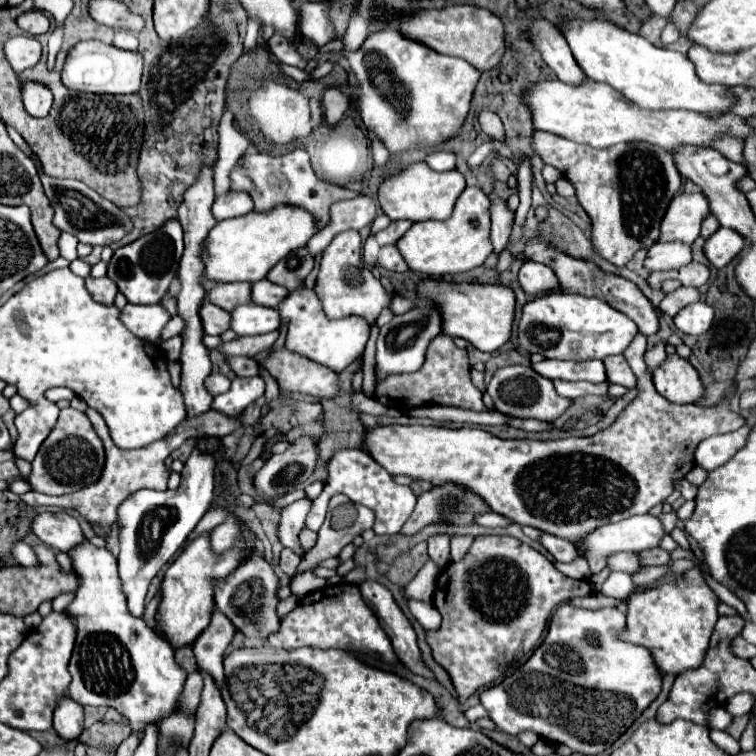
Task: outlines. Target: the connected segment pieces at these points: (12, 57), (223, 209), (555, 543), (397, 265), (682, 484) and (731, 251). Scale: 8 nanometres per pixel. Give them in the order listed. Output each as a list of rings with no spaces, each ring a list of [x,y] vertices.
[[[28,35],[12,37],[4,43],[4,55],[16,73],[22,73],[28,67],[34,67],[40,61],[40,43],[34,41],[14,41],[14,39],[34,39]]]
[[[232,189],[228,193],[216,197],[216,201],[212,205],[212,213],[214,213],[216,221],[240,217],[252,209],[254,209],[254,201],[250,199],[250,195],[244,191],[232,191]]]
[[[542,535],[542,541],[540,541],[552,555],[556,561],[562,561],[562,563],[572,563],[574,559],[578,559],[576,555],[576,549],[572,543],[564,541],[564,539],[558,539],[558,537],[552,537],[552,535]]]
[[[386,245],[386,247],[380,249],[380,253],[378,253],[378,265],[384,267],[384,269],[388,269],[388,271],[398,271],[398,273],[408,271],[408,265],[402,259],[402,255],[400,255],[400,251],[398,251],[396,245]]]
[[[686,479],[676,481],[674,483],[674,488],[681,492],[685,500],[693,500],[698,490],[697,486],[689,483]]]
[[[720,227],[704,245],[704,253],[714,267],[726,267],[744,247],[744,237],[734,229]]]

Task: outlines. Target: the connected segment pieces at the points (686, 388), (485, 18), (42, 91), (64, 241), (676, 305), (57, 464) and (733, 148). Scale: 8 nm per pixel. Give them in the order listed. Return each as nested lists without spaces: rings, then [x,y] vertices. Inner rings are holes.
[[[678,353],[666,355],[662,367],[652,371],[656,391],[672,403],[696,403],[704,395],[704,385],[688,359]]]
[[[450,5],[440,11],[438,9],[412,11],[406,13],[406,17],[410,19],[406,19],[398,27],[404,35],[410,35],[410,39],[418,39],[420,43],[428,43],[428,47],[434,47],[434,51],[438,53],[466,59],[478,71],[494,69],[506,51],[504,23],[498,15],[490,13],[488,9],[474,5]]]
[[[22,81],[22,103],[32,117],[46,117],[52,107],[52,91],[38,81]]]
[[[62,233],[60,241],[58,241],[58,247],[60,247],[60,255],[74,261],[78,255],[76,255],[76,245],[78,245],[78,239],[76,235],[72,233]]]
[[[680,287],[680,289],[676,289],[674,293],[668,293],[668,297],[658,305],[658,309],[660,309],[662,313],[670,315],[670,317],[676,317],[676,313],[678,313],[680,309],[684,309],[686,305],[698,301],[698,297],[700,297],[698,289]]]
[[[66,407],[60,411],[58,423],[48,435],[48,439],[40,445],[34,461],[32,461],[32,475],[28,483],[34,491],[48,493],[48,495],[66,495],[74,493],[98,479],[104,467],[104,447],[98,439],[96,431],[90,427],[90,421],[82,411]]]
[[[724,137],[724,139],[716,139],[716,141],[714,141],[714,149],[716,149],[716,151],[720,151],[726,159],[744,165],[742,145],[744,145],[742,139],[736,139],[736,137]]]

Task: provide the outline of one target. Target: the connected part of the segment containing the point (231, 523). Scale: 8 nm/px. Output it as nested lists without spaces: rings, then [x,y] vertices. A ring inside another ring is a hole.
[[[230,515],[220,527],[212,529],[212,549],[218,553],[230,549],[238,541],[238,529],[238,517]]]

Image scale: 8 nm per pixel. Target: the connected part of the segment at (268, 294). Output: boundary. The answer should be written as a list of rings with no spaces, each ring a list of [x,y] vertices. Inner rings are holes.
[[[262,279],[252,285],[252,301],[258,305],[266,305],[266,307],[278,307],[286,299],[288,293],[290,291],[286,287],[276,285],[268,279]]]

